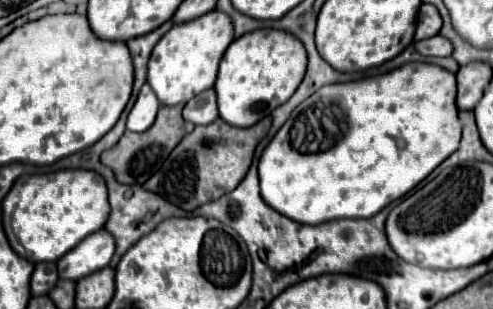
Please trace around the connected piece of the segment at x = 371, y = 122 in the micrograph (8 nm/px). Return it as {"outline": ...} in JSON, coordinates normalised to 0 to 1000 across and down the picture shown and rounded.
{"outline":[[[828,201],[787,239],[775,239],[775,246],[734,252],[734,259],[698,265],[698,272],[665,272],[665,278],[653,278],[645,298],[637,298],[629,317],[621,317],[609,343],[600,343],[600,356],[588,369],[580,401],[564,421],[564,434],[540,472],[540,485],[527,511],[527,531],[523,531],[531,641],[560,686],[568,686],[600,718],[613,718],[613,725],[653,725],[653,718],[686,712],[686,706],[751,706],[751,699],[767,693],[775,673],[783,673],[791,654],[799,654],[799,647],[815,641],[824,621],[832,621],[888,531],[897,531],[929,479],[933,440],[937,440],[937,395],[929,382],[929,343],[925,343],[925,246],[884,207]]]}

